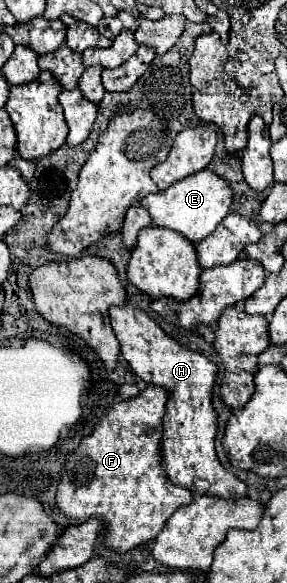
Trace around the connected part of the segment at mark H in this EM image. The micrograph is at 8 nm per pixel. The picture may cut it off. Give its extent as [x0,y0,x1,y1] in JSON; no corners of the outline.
[109,306,247,500]

